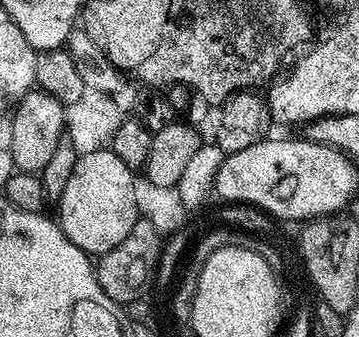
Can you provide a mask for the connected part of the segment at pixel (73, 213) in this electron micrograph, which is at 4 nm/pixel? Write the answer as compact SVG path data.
M110 147L78 158L64 193L57 199L57 224L82 253L102 255L113 251L140 220L133 197L136 174L114 154Z

